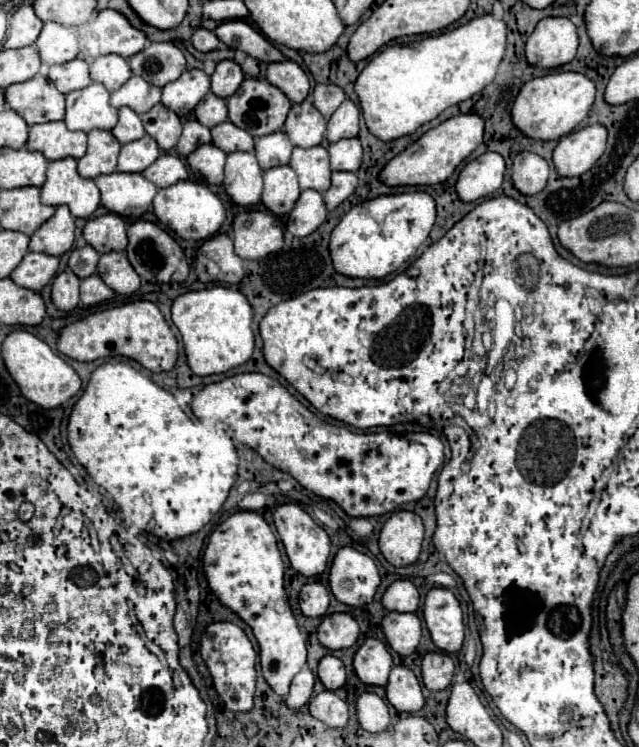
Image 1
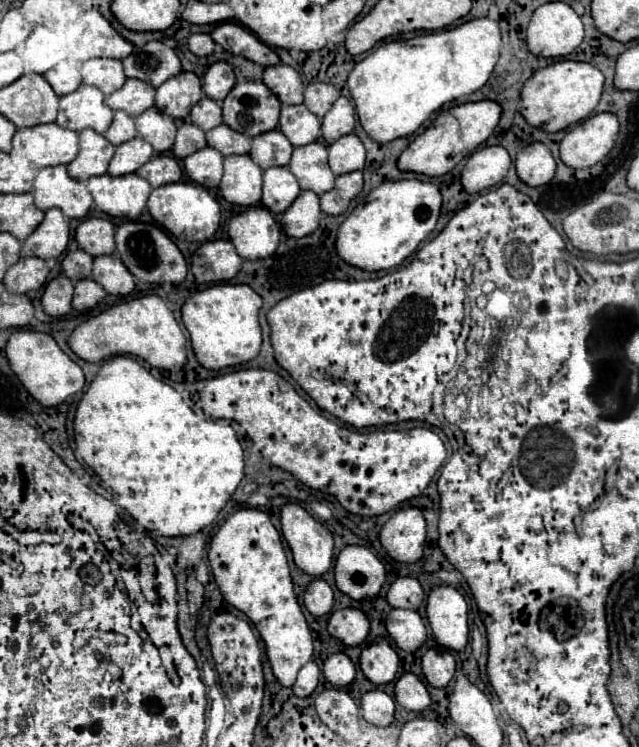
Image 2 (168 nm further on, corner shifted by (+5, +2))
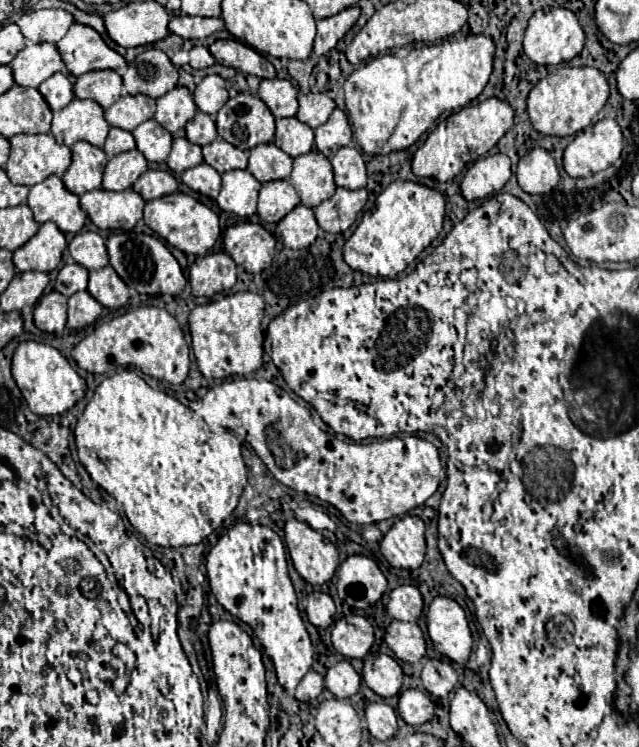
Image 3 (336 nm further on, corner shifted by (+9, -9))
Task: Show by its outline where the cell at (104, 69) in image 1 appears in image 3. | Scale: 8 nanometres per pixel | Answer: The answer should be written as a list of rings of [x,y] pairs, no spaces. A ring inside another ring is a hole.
[[[93,70],[75,78],[73,94],[77,98],[91,98],[101,108],[109,108],[123,96],[123,80],[113,70]]]

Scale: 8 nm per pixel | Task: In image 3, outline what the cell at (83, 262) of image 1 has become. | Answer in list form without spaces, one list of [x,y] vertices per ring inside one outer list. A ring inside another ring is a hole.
[[[65,264],[55,280],[55,290],[63,296],[71,296],[75,292],[87,290],[87,270],[77,264]]]

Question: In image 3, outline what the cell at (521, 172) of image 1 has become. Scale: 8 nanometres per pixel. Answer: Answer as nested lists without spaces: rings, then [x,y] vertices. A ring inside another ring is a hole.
[[[533,148],[517,164],[517,182],[529,194],[551,192],[559,184],[559,168],[545,148]]]

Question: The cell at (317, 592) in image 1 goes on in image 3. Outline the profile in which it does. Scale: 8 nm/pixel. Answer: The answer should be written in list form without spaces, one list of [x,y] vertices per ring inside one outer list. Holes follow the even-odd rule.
[[[315,592],[309,596],[307,602],[307,618],[315,628],[327,628],[333,624],[335,614],[335,602],[331,596],[323,592]]]

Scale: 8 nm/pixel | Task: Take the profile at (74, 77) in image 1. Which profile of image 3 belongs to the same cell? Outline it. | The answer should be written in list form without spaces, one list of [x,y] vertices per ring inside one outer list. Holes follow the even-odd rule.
[[[59,74],[57,80],[43,80],[37,92],[47,102],[51,112],[59,112],[61,108],[65,108],[65,104],[73,100],[73,84],[69,76],[63,76],[63,74]]]

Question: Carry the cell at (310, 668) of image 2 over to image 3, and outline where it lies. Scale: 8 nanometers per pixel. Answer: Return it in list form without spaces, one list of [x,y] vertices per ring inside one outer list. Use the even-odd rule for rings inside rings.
[[[309,670],[301,680],[301,684],[297,686],[295,698],[301,702],[311,702],[321,694],[321,690],[323,690],[323,676],[315,670]]]

